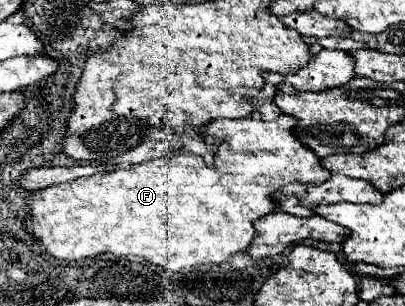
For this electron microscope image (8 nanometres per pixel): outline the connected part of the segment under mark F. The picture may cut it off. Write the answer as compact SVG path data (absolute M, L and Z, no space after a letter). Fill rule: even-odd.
M281 115L277 121L265 123L265 121L257 121L257 119L215 119L211 121L211 125L205 125L201 129L205 141L211 143L219 143L219 153L215 157L215 165L205 165L205 161L197 155L189 155L189 153L175 153L173 157L161 157L155 161L147 161L147 163L139 163L139 165L131 165L129 169L115 169L111 173L99 173L99 175L91 175L87 179L79 179L79 181L71 181L71 183L61 183L61 185L53 185L47 187L43 191L35 191L33 197L29 199L29 207L31 207L31 223L27 225L27 229L41 241L43 249L57 257L57 259L67 259L67 261L79 261L85 257L93 257L99 253L113 253L113 255L135 255L135 257L143 257L145 261L159 265L163 269L169 271L181 271L183 267L195 267L195 265L219 265L223 261L227 261L229 257L233 257L235 253L245 251L251 245L251 239L255 237L255 227L253 223L261 217L265 217L267 213L273 213L277 209L277 201L273 197L273 193L277 191L275 187L283 187L289 183L303 183L303 185L321 185L323 181L327 181L327 177L331 175L323 165L321 159L305 145L299 141L299 137L295 135L295 127L297 121L291 115Z

